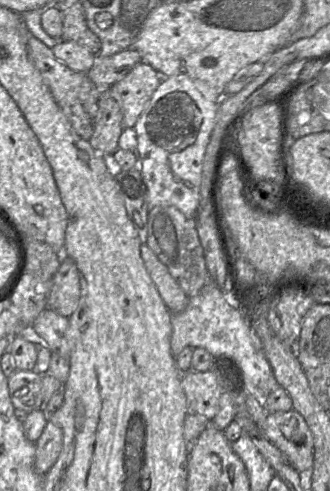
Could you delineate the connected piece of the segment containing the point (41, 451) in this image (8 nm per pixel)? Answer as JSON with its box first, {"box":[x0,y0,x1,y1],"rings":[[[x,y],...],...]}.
{"box":[34,421,63,475],"rings":[[[48,421],[41,436],[35,441],[34,467],[37,473],[44,475],[59,456],[63,443],[61,428]]]}

